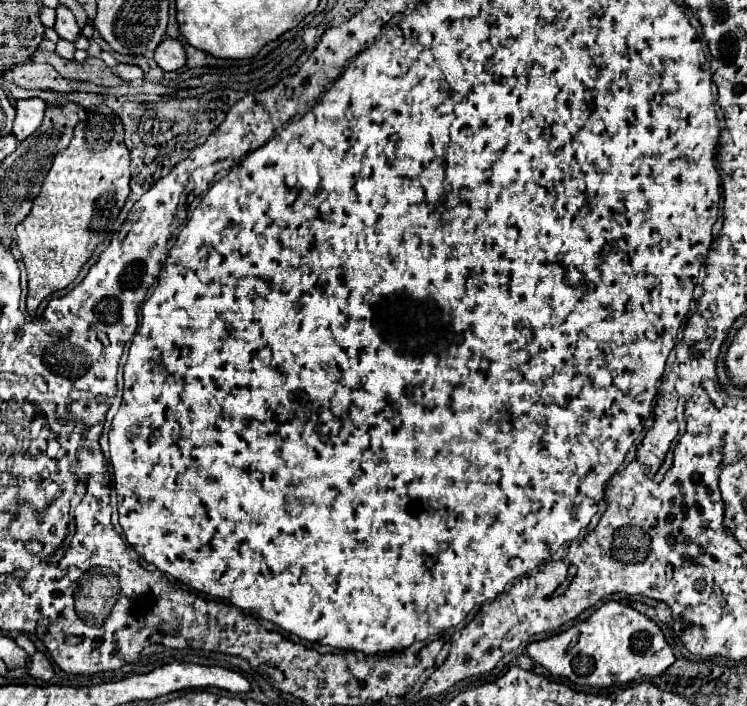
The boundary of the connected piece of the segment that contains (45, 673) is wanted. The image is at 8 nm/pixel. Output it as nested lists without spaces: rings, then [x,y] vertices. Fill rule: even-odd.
[[[35,651],[33,663],[29,663],[27,669],[29,669],[29,673],[31,673],[33,677],[39,677],[39,679],[43,679],[43,681],[49,681],[49,679],[53,677],[51,661],[49,661],[41,651]]]

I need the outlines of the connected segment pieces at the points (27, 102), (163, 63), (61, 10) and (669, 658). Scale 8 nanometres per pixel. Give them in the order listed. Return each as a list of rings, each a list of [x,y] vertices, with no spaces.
[[[23,99],[23,101],[17,101],[15,109],[17,109],[17,115],[15,115],[15,125],[13,125],[13,135],[21,143],[27,137],[31,137],[35,129],[39,129],[47,105],[41,99]]]
[[[167,37],[157,49],[155,49],[155,61],[163,71],[177,71],[185,65],[185,47],[181,41]]]
[[[57,7],[57,21],[55,21],[55,31],[61,39],[65,41],[75,41],[79,37],[79,27],[77,27],[77,21],[73,17],[73,13],[67,9],[67,7]]]
[[[617,601],[603,603],[587,621],[575,623],[573,627],[553,635],[553,637],[529,643],[527,653],[535,663],[543,665],[553,675],[565,677],[571,683],[581,685],[581,687],[599,687],[599,689],[609,687],[609,685],[627,685],[633,679],[641,679],[641,677],[661,675],[675,661],[673,649],[667,643],[663,631],[657,627],[657,623],[651,621],[647,615],[641,615],[637,609],[617,603]]]

